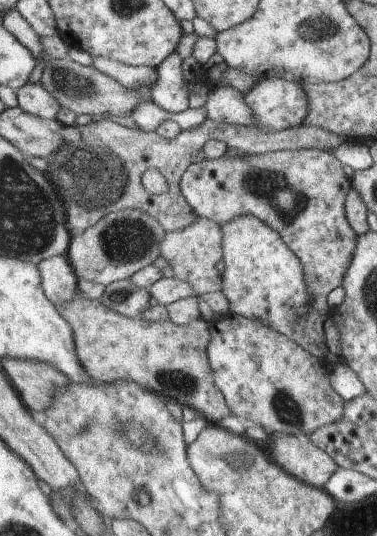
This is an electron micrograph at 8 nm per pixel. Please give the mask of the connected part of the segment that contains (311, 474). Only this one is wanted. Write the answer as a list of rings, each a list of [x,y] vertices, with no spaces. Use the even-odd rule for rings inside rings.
[[[281,435],[268,440],[271,459],[306,485],[324,488],[341,468],[334,457],[317,447],[308,436]]]

